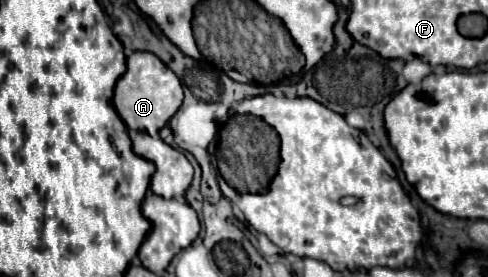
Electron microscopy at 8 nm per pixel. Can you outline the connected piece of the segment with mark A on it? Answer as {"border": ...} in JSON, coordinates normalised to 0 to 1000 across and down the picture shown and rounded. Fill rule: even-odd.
{"border":[[[277,184],[260,213],[260,256],[236,307],[232,379],[264,466],[297,473],[309,495],[322,495],[326,466],[359,415],[371,365],[371,292],[355,271],[355,256],[346,256],[346,242],[338,242],[338,227],[330,227],[330,213],[301,184]]]}

